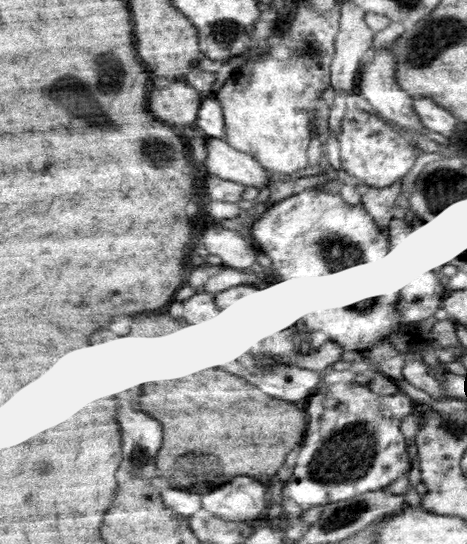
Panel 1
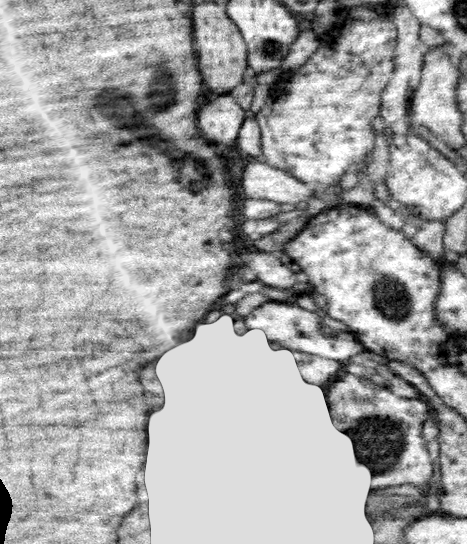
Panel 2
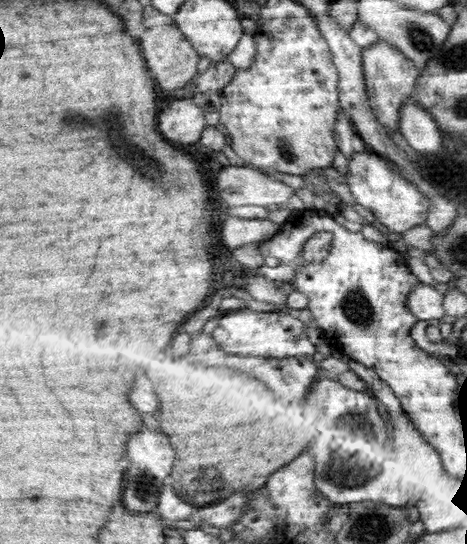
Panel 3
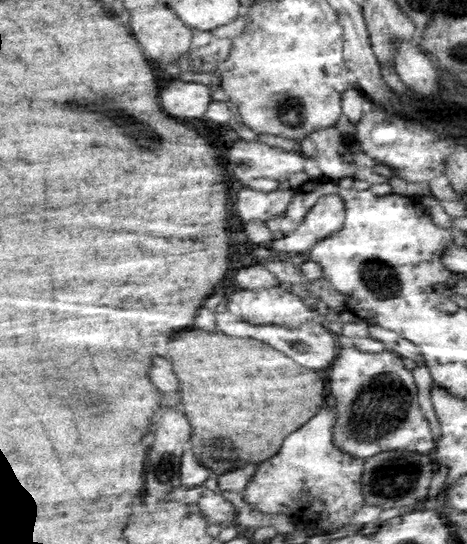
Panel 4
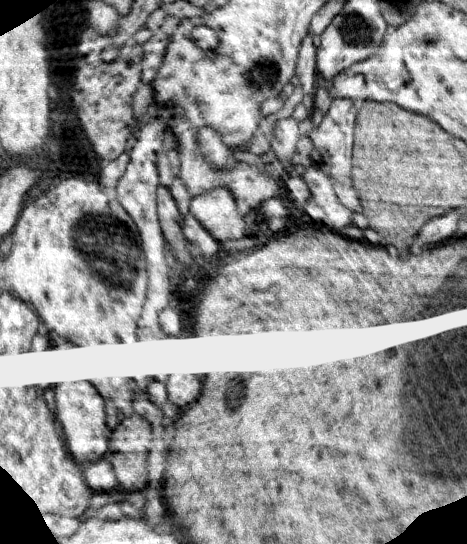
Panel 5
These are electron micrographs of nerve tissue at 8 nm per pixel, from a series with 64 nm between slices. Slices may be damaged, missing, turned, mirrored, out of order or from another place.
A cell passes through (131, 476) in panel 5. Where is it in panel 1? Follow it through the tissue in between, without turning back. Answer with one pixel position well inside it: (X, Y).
(169, 42)

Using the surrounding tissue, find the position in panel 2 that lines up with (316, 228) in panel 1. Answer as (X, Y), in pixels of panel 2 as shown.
(355, 249)

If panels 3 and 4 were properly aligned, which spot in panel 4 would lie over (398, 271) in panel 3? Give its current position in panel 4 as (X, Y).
(417, 224)

